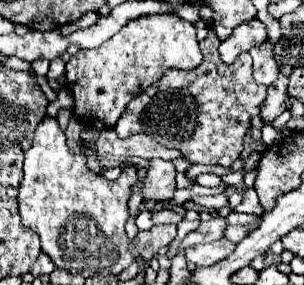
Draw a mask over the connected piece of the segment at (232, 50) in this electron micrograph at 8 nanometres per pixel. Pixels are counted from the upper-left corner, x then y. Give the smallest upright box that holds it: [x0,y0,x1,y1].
[220,18,268,64]

